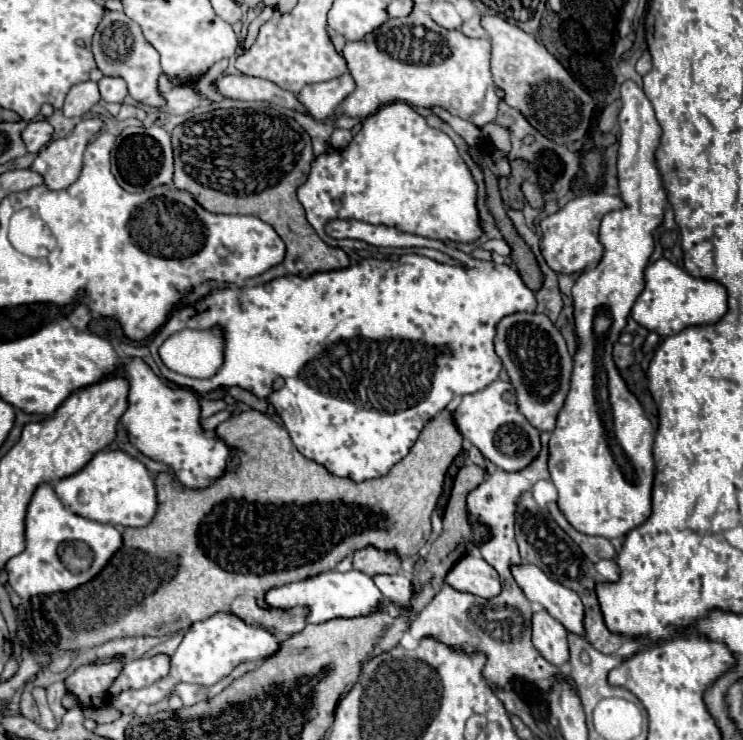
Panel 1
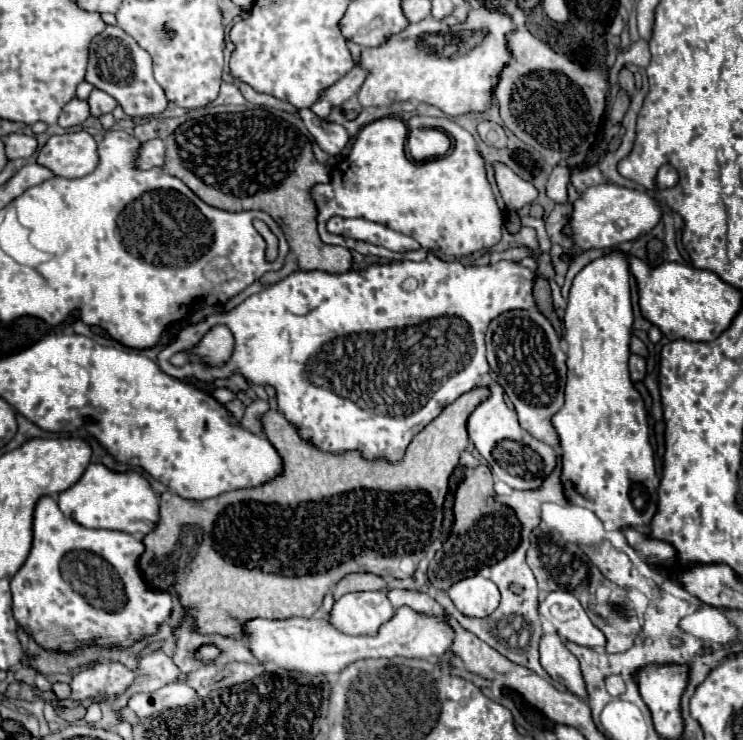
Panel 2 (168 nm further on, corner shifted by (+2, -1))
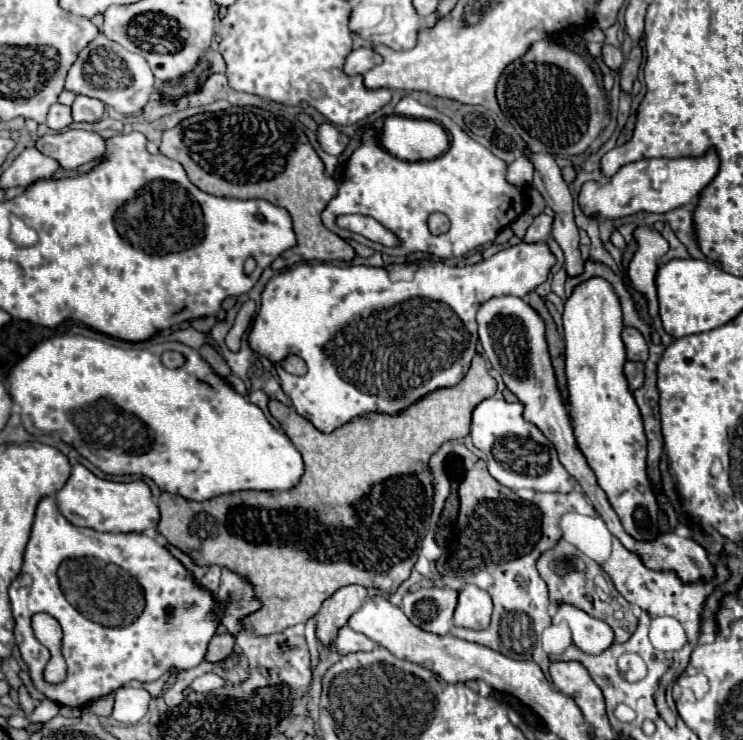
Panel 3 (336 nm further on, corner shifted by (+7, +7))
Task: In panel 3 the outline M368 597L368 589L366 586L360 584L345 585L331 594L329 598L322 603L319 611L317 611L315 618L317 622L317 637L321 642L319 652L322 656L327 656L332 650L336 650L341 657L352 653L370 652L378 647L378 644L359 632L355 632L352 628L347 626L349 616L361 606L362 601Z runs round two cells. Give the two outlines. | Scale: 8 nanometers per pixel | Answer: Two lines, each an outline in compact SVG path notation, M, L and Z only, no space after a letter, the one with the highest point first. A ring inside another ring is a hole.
M360 584L345 585L322 603L315 618L317 637L322 644L334 640L338 628L346 626L349 616L368 597L368 589Z
M349 626L338 628L334 635L334 640L320 645L319 652L322 656L327 656L332 650L336 650L341 657L352 653L370 652L378 647L378 644L359 632L355 632Z

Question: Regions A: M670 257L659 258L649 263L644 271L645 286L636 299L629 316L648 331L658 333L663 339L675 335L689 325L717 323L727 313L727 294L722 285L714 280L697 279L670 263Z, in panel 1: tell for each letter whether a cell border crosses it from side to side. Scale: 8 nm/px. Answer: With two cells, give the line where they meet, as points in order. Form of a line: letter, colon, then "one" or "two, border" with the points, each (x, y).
A: one

